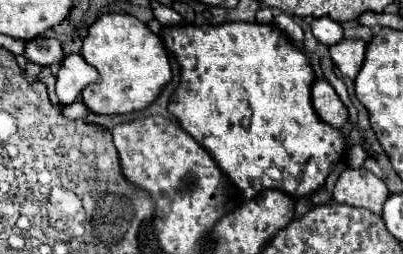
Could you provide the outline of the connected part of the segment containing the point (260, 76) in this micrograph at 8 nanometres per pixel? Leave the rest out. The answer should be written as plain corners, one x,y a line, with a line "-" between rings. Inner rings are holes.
176,24
162,26
160,38
182,70
168,112
176,116
180,126
210,152
220,170
242,190
246,200
266,188
278,188
292,198
300,198
326,182
328,172
342,158
346,138
340,130
318,120
310,100
312,84
316,80
310,58
298,50
276,24
-
268,168
278,168
282,180
270,178
266,174

